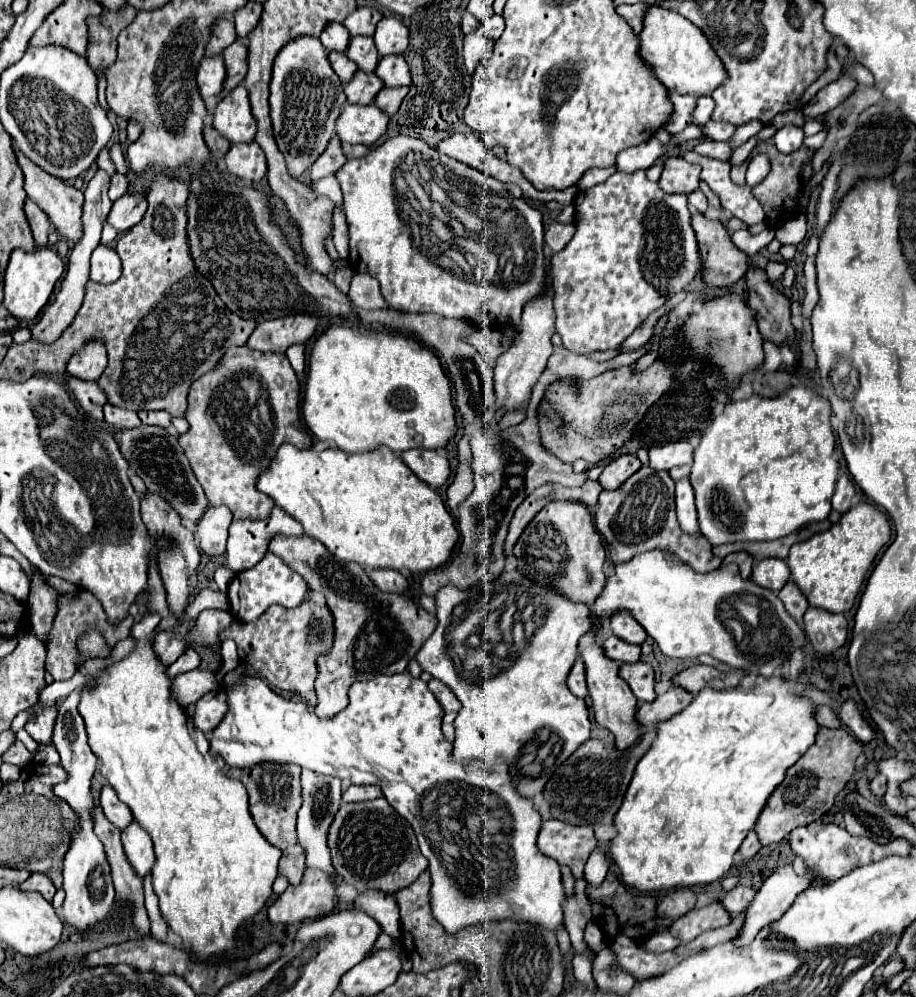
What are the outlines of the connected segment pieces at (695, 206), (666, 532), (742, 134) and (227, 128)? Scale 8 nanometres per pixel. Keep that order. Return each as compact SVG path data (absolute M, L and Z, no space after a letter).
M695 190L695 192L691 192L689 196L689 208L691 208L691 212L699 212L699 214L705 214L707 212L707 198L703 196L703 192L701 190Z
M641 466L641 470L629 476L617 490L603 490L595 508L595 524L609 546L609 558L613 564L627 562L641 552L663 550L679 556L695 572L715 570L715 556L711 554L711 544L707 538L683 532L677 522L675 482L669 472L657 472L649 466Z
M753 120L743 126L738 127L728 143L732 148L737 148L746 142L746 140L750 137L759 133L762 128L763 125L758 120Z
M243 82L217 104L213 114L213 128L233 144L251 142L255 138L257 124L251 114L249 94Z

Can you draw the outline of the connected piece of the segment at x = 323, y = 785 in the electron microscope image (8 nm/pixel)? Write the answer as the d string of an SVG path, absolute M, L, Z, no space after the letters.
M303 770L301 786L303 786L303 806L301 806L299 818L297 818L297 834L299 834L301 846L307 850L307 866L323 870L325 874L331 874L335 878L335 882L341 884L341 878L337 876L335 868L331 866L331 856L329 856L329 848L327 848L327 830L341 804L341 782L333 782L333 778L329 778L329 776L315 774L311 770Z

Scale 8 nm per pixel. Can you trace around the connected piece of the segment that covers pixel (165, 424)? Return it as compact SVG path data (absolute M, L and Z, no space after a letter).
M139 412L139 418L143 424L159 426L159 428L169 428L171 424L171 416L167 412Z

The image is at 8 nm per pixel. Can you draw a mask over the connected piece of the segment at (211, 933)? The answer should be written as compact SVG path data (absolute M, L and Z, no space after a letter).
M145 614L133 624L129 636L135 640L135 648L125 658L105 666L99 676L93 676L85 684L77 710L85 720L89 746L99 758L99 772L117 790L119 800L131 808L133 818L147 830L145 832L135 820L121 830L127 860L139 878L153 868L153 890L169 928L183 938L199 960L207 960L231 950L239 924L265 906L271 896L271 884L277 878L281 850L271 846L255 828L249 814L247 790L239 780L225 774L227 766L223 758L209 752L205 734L191 722L189 712L175 702L171 678L165 674L167 668L161 666L153 650L151 634L159 622L159 614Z

